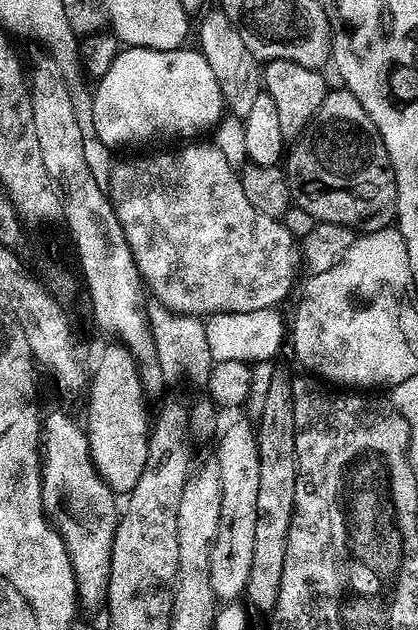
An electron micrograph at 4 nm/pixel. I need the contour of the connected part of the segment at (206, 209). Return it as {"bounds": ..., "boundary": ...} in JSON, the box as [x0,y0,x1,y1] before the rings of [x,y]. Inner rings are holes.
{"bounds":[106,143,300,319],"boundary":[[[184,143],[181,149],[176,149],[173,153],[152,153],[149,157],[132,157],[129,161],[120,161],[117,160],[115,164],[113,164],[107,178],[106,178],[106,192],[108,195],[109,201],[112,202],[112,206],[114,207],[114,211],[118,215],[118,219],[122,223],[122,231],[126,235],[126,243],[130,247],[130,251],[134,255],[134,263],[138,267],[138,271],[140,272],[141,282],[146,286],[147,292],[149,294],[152,293],[157,302],[167,307],[170,311],[174,311],[175,313],[185,313],[187,317],[198,317],[201,319],[207,318],[207,313],[209,315],[219,315],[219,314],[231,314],[238,312],[252,312],[252,311],[261,311],[262,308],[272,308],[275,309],[280,305],[279,301],[283,299],[284,296],[287,295],[288,292],[292,289],[292,284],[296,281],[296,269],[298,273],[298,266],[300,265],[300,255],[298,252],[298,241],[297,238],[292,237],[290,235],[290,231],[286,231],[286,227],[284,226],[283,220],[271,217],[270,215],[262,215],[256,211],[254,207],[254,203],[250,203],[250,199],[246,199],[246,191],[242,191],[242,183],[240,182],[240,174],[234,168],[231,163],[226,159],[226,155],[222,155],[222,151],[219,147],[216,146],[215,143],[208,143],[208,145],[196,145],[200,143]]]}

